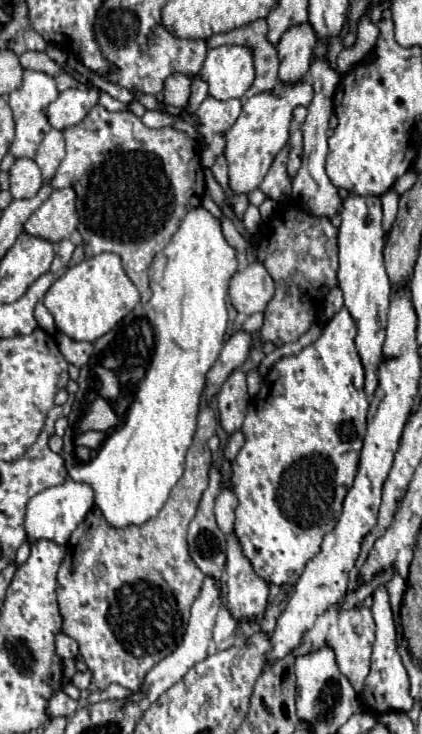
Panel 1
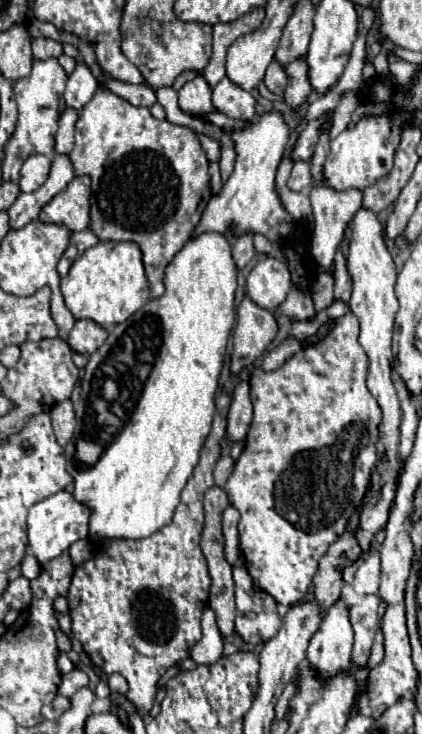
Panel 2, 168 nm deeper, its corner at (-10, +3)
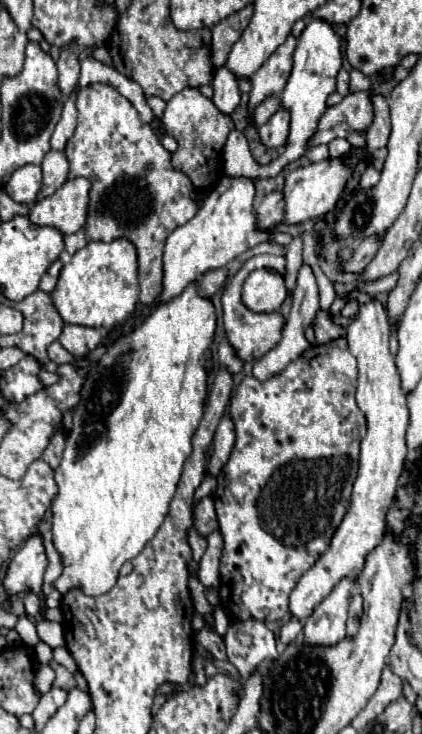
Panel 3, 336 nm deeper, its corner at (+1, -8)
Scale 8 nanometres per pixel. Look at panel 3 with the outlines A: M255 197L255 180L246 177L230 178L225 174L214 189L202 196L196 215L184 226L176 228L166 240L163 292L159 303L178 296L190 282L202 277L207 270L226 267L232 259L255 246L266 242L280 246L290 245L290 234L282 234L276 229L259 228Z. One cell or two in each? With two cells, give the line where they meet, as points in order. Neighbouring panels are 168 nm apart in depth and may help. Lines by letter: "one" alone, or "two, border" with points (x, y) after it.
A: one

